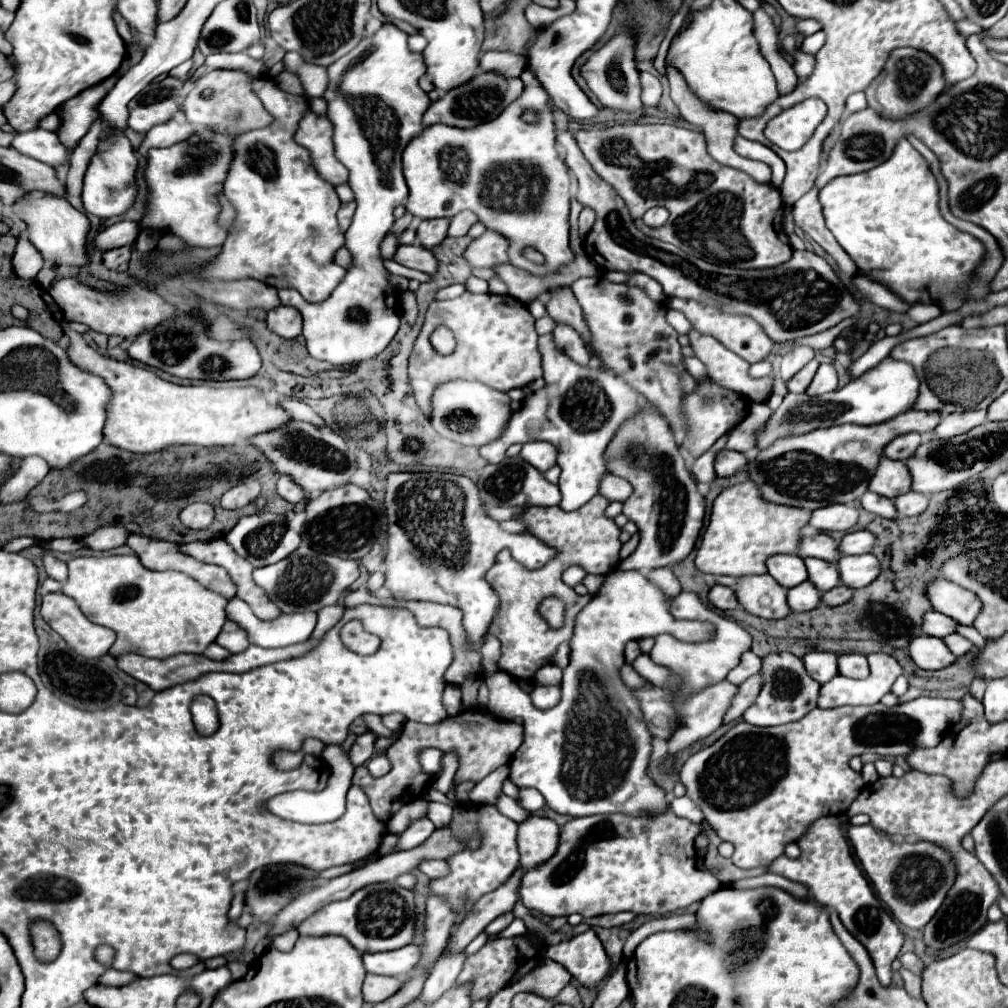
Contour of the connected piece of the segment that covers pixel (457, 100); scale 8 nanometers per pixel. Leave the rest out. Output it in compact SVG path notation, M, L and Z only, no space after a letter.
M480 72L470 80L470 84L464 84L462 88L454 88L444 94L444 98L430 104L430 108L424 114L422 126L434 126L434 124L446 124L454 128L474 128L484 122L490 122L498 118L506 106L514 102L514 94L522 94L522 80L520 78L502 78L492 72Z

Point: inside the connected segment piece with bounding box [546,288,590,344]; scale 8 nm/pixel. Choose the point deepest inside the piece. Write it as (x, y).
(562, 308)

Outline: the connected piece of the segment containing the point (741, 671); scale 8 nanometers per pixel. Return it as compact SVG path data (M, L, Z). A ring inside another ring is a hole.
M746 652L740 660L740 664L728 674L728 680L732 684L742 684L746 678L750 678L752 674L758 674L762 668L762 658L758 658L754 652Z

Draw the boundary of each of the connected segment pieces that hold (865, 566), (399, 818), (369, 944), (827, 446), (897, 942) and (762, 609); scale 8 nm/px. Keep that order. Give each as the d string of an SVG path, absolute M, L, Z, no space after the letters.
M872 554L842 556L838 560L840 582L848 588L864 588L878 576L878 560Z
M418 798L418 800L414 800L414 802L402 806L402 808L388 820L388 824L386 824L386 826L388 826L388 832L392 832L392 834L402 834L404 828L406 828L412 820L426 816L426 802L428 802L428 800Z
M394 882L368 884L356 890L346 900L336 900L320 908L316 914L306 918L300 926L300 934L340 934L350 940L356 950L362 952L384 952L396 950L412 942L414 936L414 894Z
M910 410L898 416L898 420L890 420L890 424L880 424L878 428L842 424L818 428L806 434L790 434L778 438L770 448L758 450L756 456L746 464L746 472L758 486L762 498L772 504L816 510L824 508L826 504L854 502L868 490L870 480L866 480L866 476L874 472L882 448L892 438L906 432L930 434L940 420L940 412Z
M824 816L816 820L802 838L798 838L800 856L796 860L788 856L778 856L770 866L768 872L780 874L788 880L800 882L808 886L810 896L814 896L820 904L832 904L832 908L838 912L842 924L846 930L856 936L866 950L872 956L872 962L876 966L878 980L888 986L890 984L890 964L897 958L904 942L904 935L900 932L898 924L888 918L886 908L882 902L872 894L866 878L854 864L854 858L850 856L848 840L842 834L842 828L836 820L836 816Z
M770 574L742 576L734 588L738 604L760 618L782 618L792 610L786 604L786 588L780 586Z

